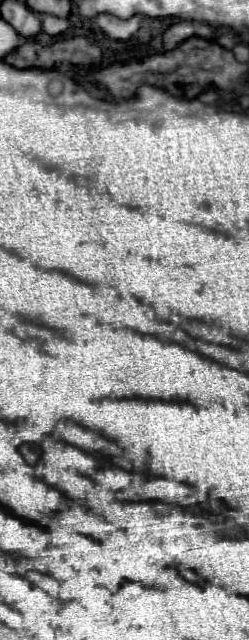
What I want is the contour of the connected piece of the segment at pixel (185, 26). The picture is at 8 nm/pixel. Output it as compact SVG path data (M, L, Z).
M180 20L174 22L168 30L166 30L166 50L176 48L180 42L184 42L186 38L194 36L194 24L188 20Z

